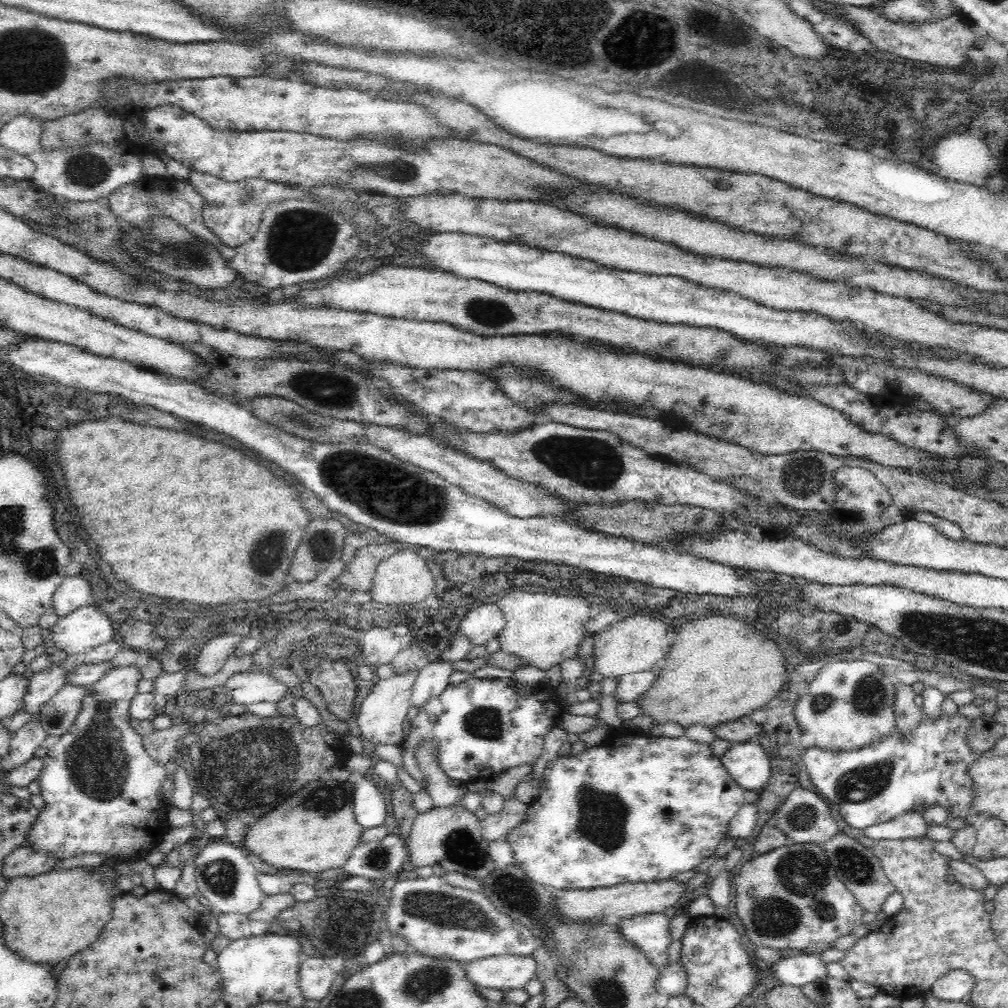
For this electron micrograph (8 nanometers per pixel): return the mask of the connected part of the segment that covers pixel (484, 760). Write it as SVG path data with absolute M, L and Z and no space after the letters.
M471 677L452 684L423 706L418 715L411 722L408 739L400 744L403 754L403 768L418 782L423 782L424 773L419 768L414 750L426 741L436 743L436 763L450 780L457 783L466 783L473 780L487 780L495 774L508 769L522 766L533 766L542 754L544 736L555 726L560 715L560 703L556 703L554 696L544 692L542 687L527 686L519 690L514 677L503 678L480 678Z

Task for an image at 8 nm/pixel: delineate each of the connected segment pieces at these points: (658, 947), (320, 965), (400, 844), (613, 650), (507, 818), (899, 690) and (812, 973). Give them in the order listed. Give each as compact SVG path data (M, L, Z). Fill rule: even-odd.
M663 913L640 914L614 926L623 940L636 946L650 964L661 968L667 962L671 939L668 935L669 919Z
M313 957L299 963L298 986L306 1000L322 1000L328 996L330 986L337 976L322 957Z
M386 834L382 840L368 844L358 843L341 871L351 877L392 881L395 872L401 871L408 857L406 839L400 834Z
M623 614L614 626L593 636L592 674L616 678L652 670L662 662L669 650L666 645L666 628L652 615Z
M511 798L504 801L503 809L498 814L488 815L481 821L482 839L494 842L505 836L527 818L529 805Z
M896 685L896 702L894 714L897 720L897 729L904 739L923 721L920 707L914 703L915 694L911 686Z
M802 954L802 956L792 956L790 958L781 958L774 964L765 965L765 969L769 969L780 985L792 985L796 987L804 986L816 978L826 976L826 965L820 956L815 954Z

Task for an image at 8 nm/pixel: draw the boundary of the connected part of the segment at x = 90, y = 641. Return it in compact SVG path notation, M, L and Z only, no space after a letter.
M94 603L60 617L50 630L54 647L66 652L67 656L85 653L114 638L108 615Z

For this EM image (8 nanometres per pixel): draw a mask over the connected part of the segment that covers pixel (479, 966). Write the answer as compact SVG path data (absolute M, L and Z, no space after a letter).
M502 955L464 964L466 979L482 988L508 990L522 988L536 972L531 956Z

